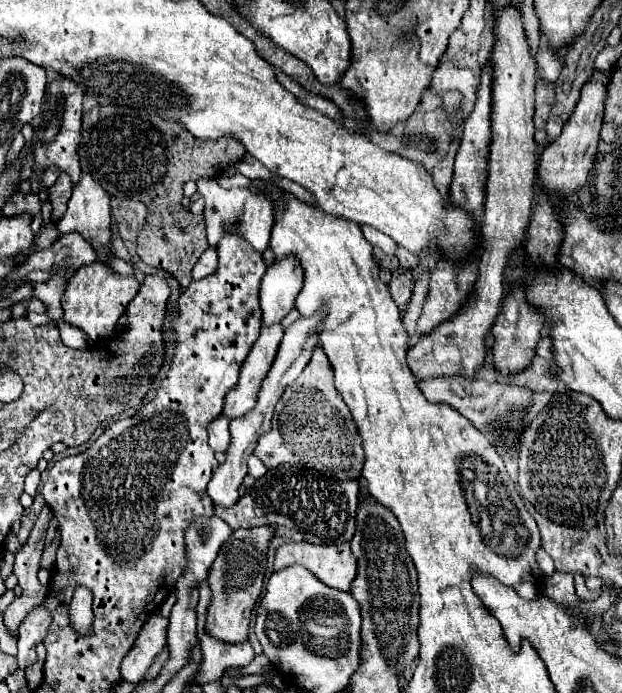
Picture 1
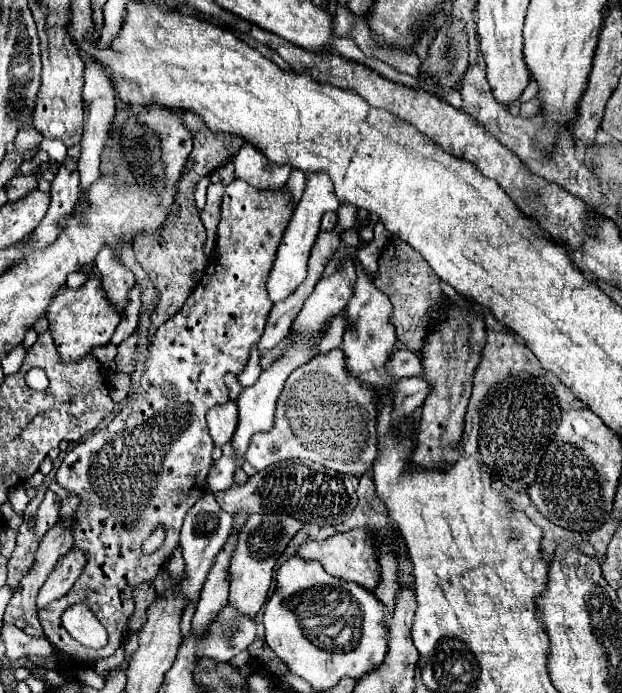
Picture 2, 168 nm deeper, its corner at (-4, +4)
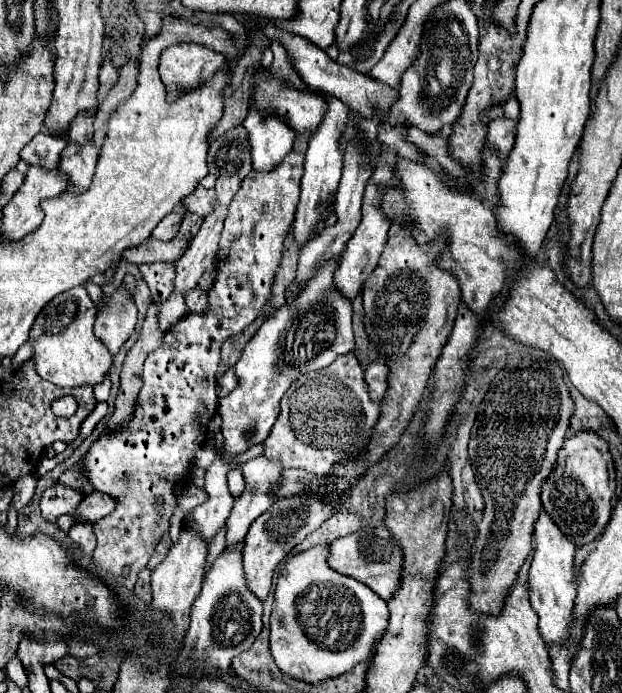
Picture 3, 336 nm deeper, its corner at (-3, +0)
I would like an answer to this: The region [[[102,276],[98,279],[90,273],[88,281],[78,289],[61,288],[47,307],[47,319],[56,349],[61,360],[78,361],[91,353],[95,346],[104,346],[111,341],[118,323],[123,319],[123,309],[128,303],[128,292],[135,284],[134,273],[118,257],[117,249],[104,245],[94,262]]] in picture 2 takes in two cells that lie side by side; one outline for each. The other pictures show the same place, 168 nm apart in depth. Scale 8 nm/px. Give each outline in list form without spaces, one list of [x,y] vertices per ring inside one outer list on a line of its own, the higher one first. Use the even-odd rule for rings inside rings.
[[[104,245],[94,262],[95,269],[102,276],[106,297],[117,311],[123,312],[128,303],[128,292],[135,284],[134,273],[118,257],[117,249]]]
[[[93,272],[90,273],[88,281],[78,289],[59,289],[51,299],[46,314],[56,349],[64,361],[78,361],[87,353],[91,353],[95,346],[107,345],[118,323],[124,317],[123,312],[117,311],[110,303],[102,286],[102,280]]]

